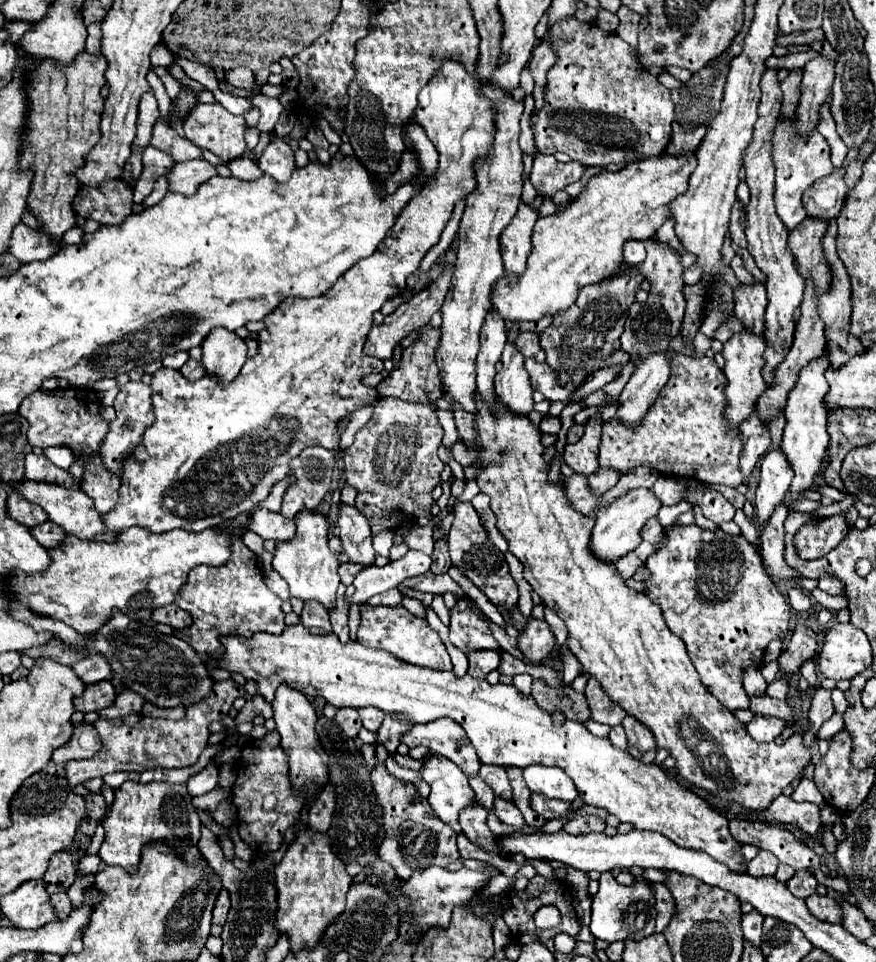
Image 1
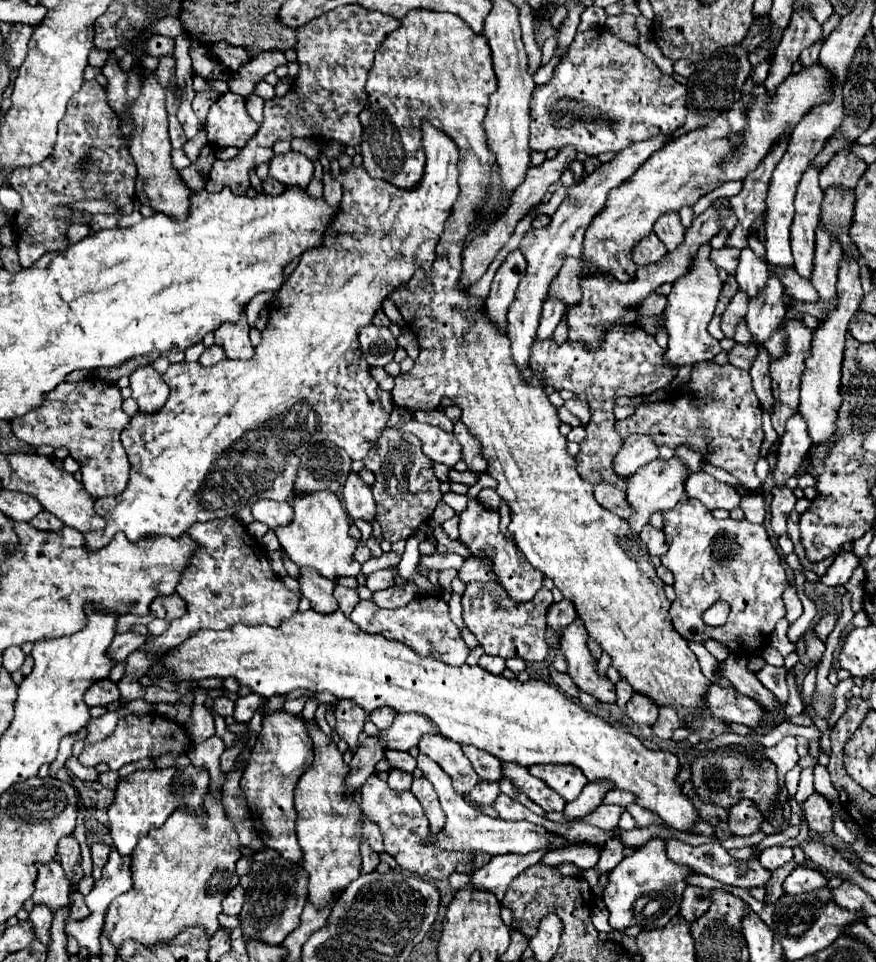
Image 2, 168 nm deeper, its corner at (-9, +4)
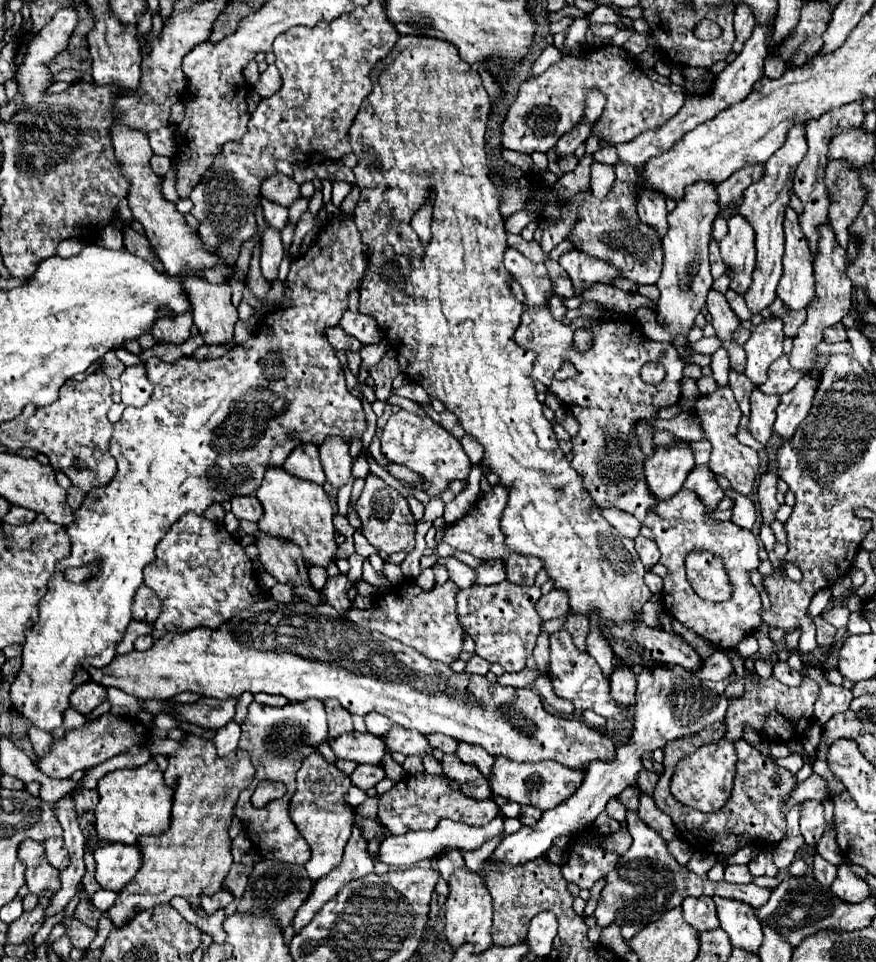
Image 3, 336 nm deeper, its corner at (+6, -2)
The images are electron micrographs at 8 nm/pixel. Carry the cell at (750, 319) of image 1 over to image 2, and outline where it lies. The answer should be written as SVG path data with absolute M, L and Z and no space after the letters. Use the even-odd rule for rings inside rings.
M744 248L736 268L736 280L740 284L740 290L746 292L748 296L760 294L760 290L764 288L764 282L768 280L766 260L756 256L750 248Z

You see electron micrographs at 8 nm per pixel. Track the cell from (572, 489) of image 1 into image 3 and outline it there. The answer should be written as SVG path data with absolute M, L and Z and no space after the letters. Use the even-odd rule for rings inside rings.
M599 508L599 510L601 510L601 516L607 518L607 522L609 522L611 526L615 526L623 536L635 538L635 536L639 534L641 524L639 524L637 518L625 514L625 512L617 510L617 508Z

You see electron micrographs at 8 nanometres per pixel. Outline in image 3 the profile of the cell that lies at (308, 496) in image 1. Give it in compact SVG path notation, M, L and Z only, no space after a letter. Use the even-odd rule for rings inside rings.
M313 444L297 446L283 464L283 470L295 478L315 482L319 486L325 484L325 472L319 460L319 448Z

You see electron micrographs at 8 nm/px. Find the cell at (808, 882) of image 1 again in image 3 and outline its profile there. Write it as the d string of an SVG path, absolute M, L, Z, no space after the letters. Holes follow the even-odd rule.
M627 812L627 830L633 838L631 848L619 858L617 868L609 872L605 878L605 888L601 892L599 904L595 908L595 918L597 926L607 928L609 924L639 924L645 926L665 912L677 908L683 898L687 896L723 896L731 900L741 900L749 904L751 908L761 908L771 896L771 888L761 888L757 884L729 884L729 882L711 882L709 878L695 876L691 870L685 866L677 864L675 858L667 852L665 840L651 830L637 812Z

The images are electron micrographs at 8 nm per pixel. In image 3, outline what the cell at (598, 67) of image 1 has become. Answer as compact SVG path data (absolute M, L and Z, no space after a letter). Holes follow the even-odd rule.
M613 44L603 46L597 52L579 52L579 54L563 54L559 62L555 62L541 76L529 78L521 84L515 102L511 104L507 118L503 122L501 144L503 148L533 154L551 150L557 140L573 130L585 118L585 98L589 92L601 92L607 100L607 106L601 118L595 122L593 132L601 134L601 140L609 144L629 142L641 132L663 126L669 118L673 118L685 102L683 88L677 84L659 84L649 80L639 64L621 54L621 50Z

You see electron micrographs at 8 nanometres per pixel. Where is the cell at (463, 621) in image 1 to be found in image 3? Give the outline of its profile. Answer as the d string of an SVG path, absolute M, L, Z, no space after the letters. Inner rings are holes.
M501 582L493 586L473 586L457 592L457 616L463 632L475 640L475 654L483 656L487 662L497 662L505 672L521 672L525 660L533 654L535 640L541 632L541 618L535 612L535 602L541 598L537 586L517 586L511 582ZM517 596L529 596L529 618Z

